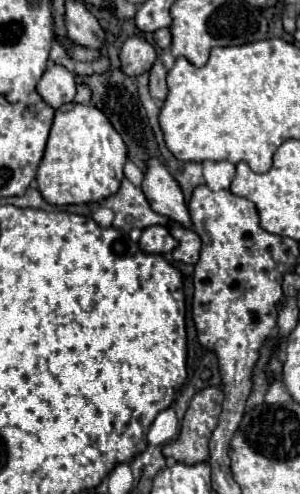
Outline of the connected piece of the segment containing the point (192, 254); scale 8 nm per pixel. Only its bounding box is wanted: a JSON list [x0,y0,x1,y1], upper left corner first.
[171,224,201,264]

